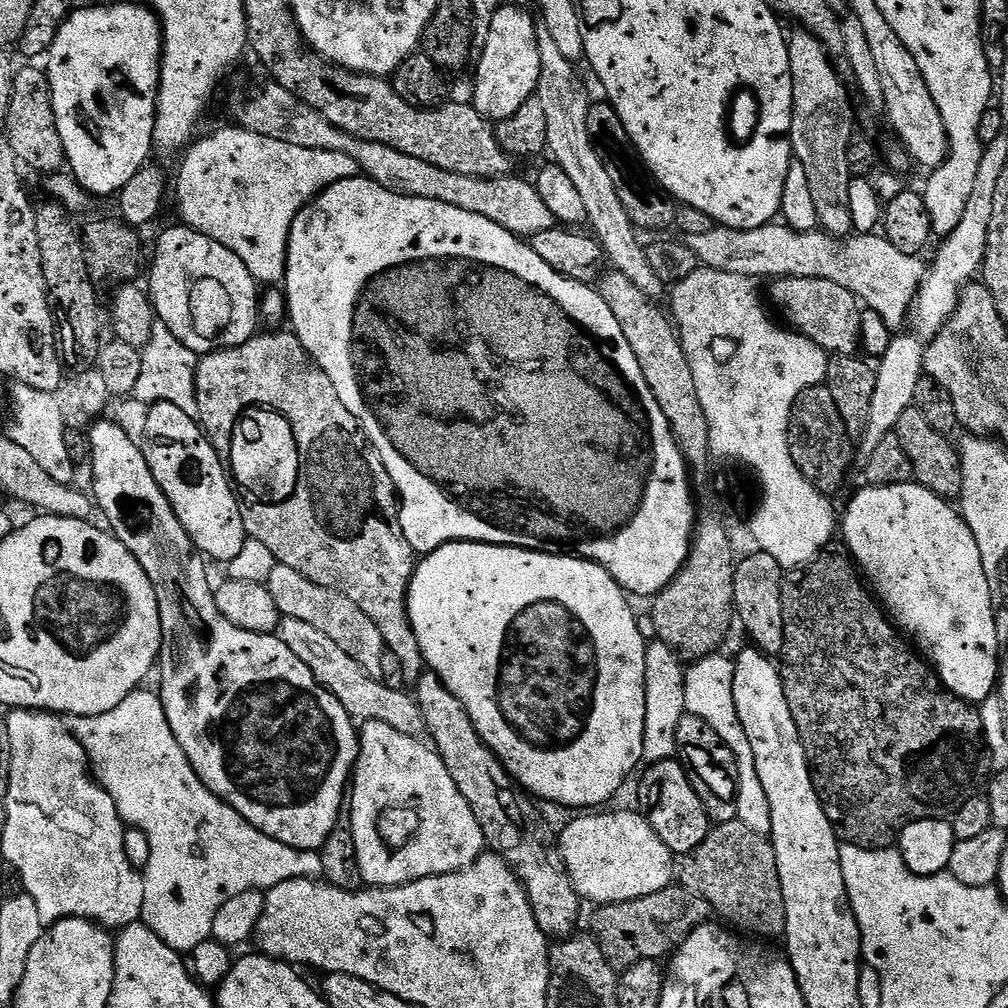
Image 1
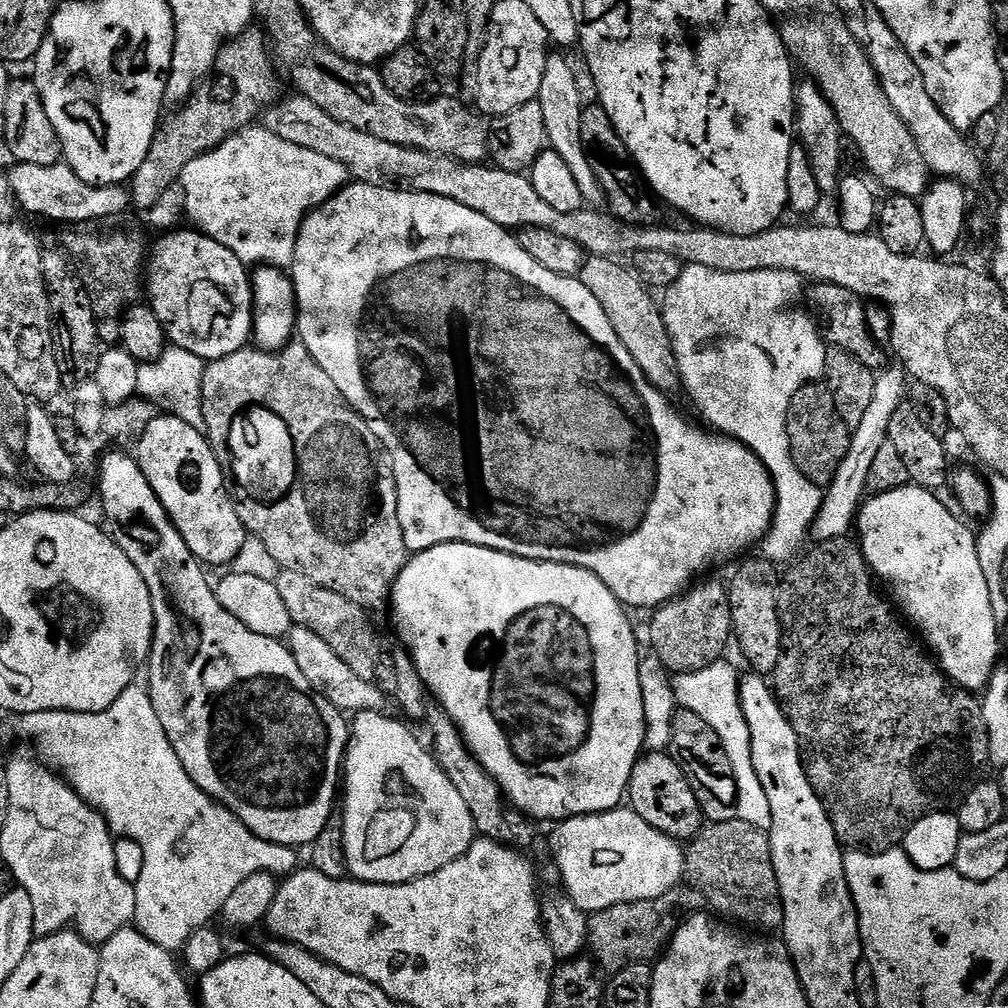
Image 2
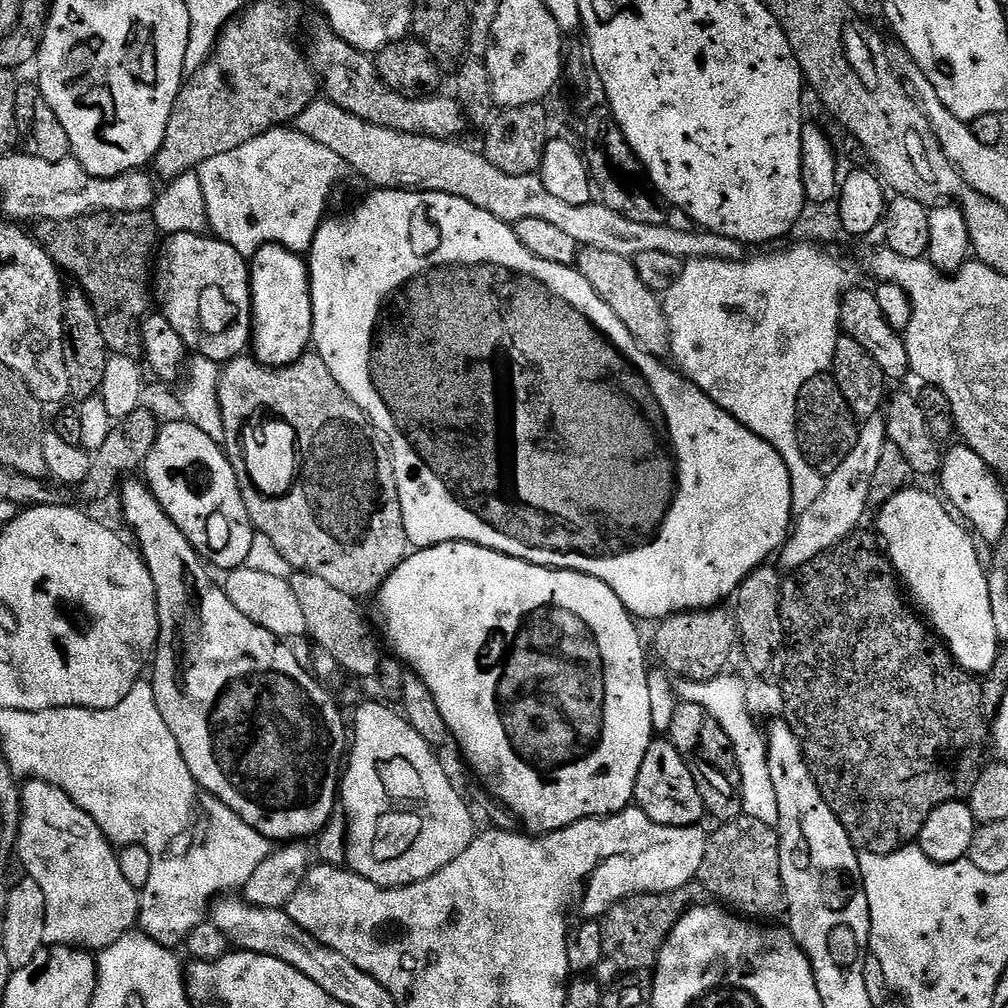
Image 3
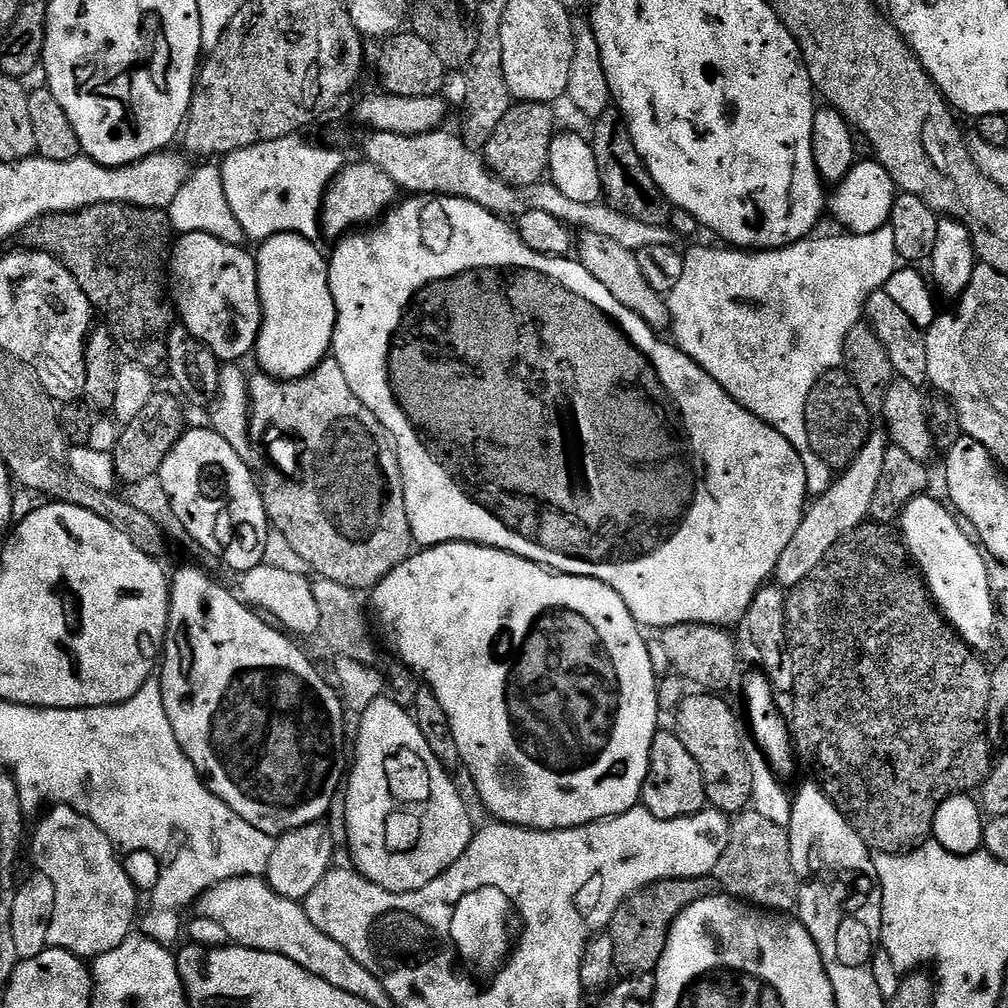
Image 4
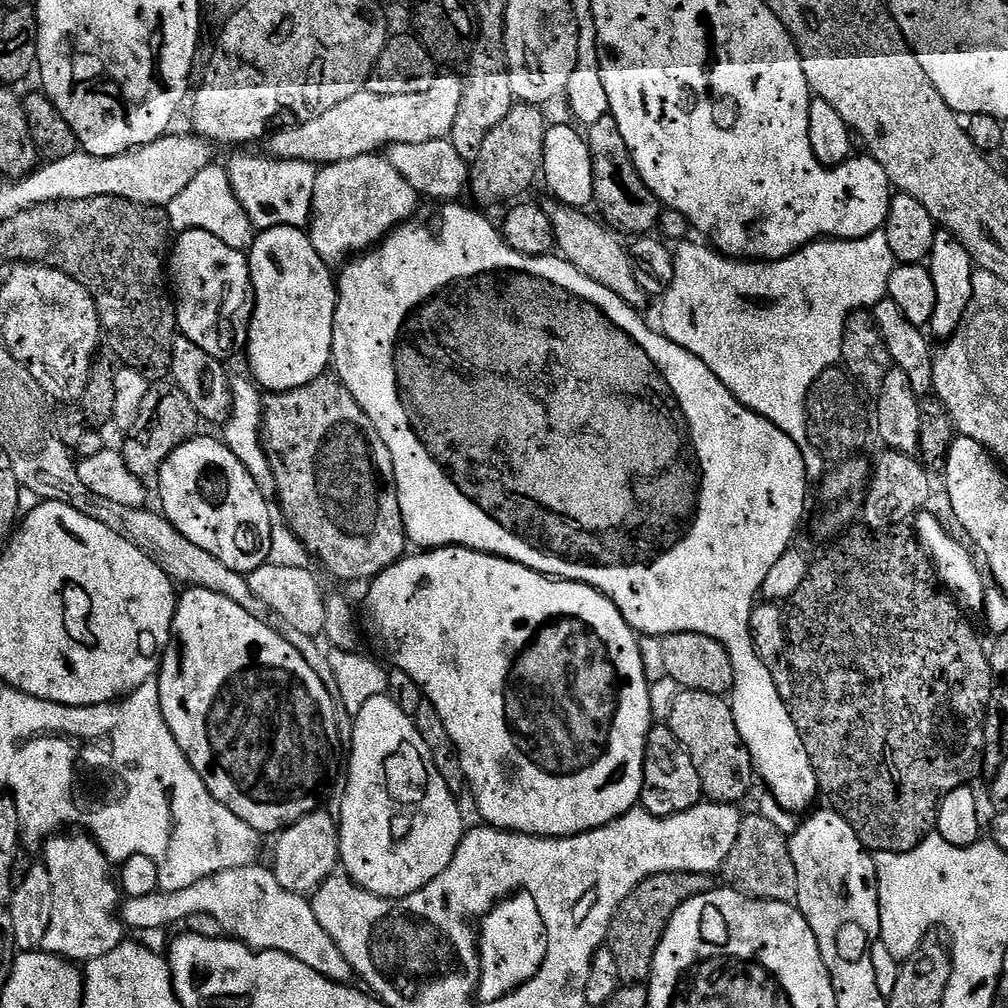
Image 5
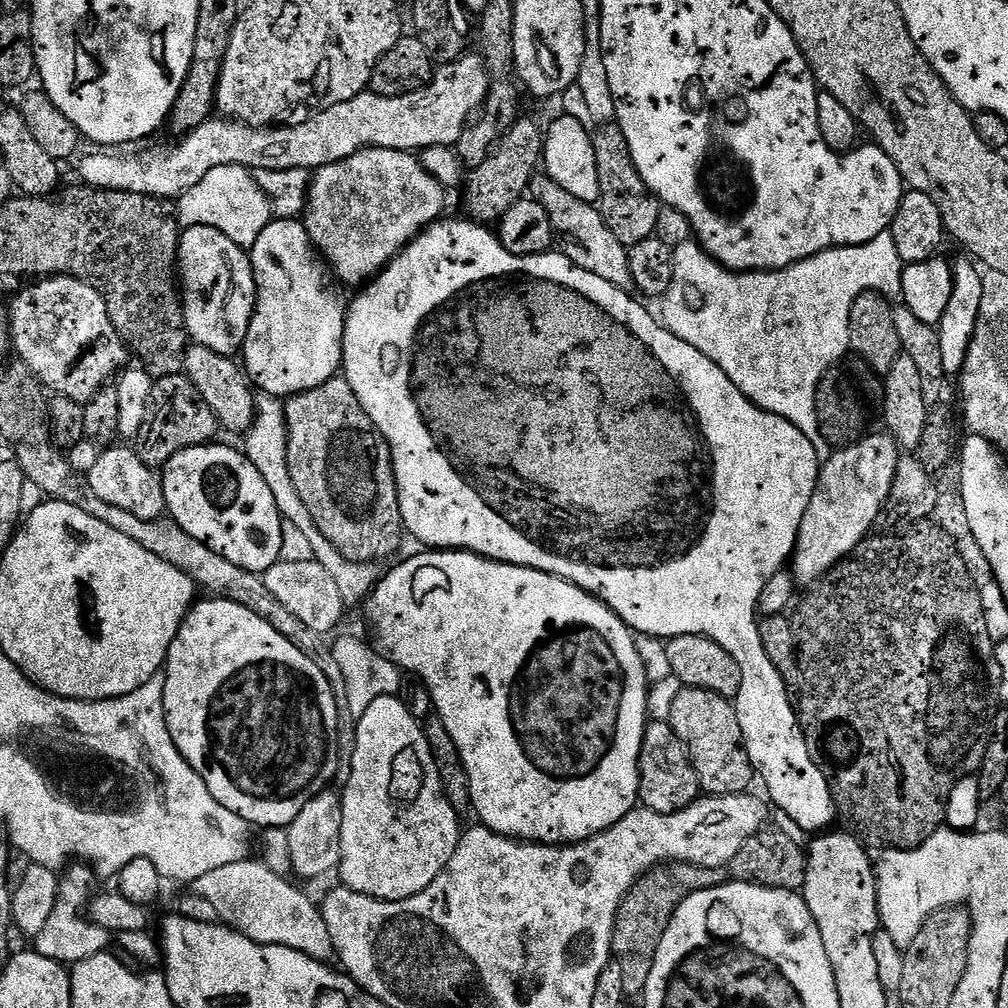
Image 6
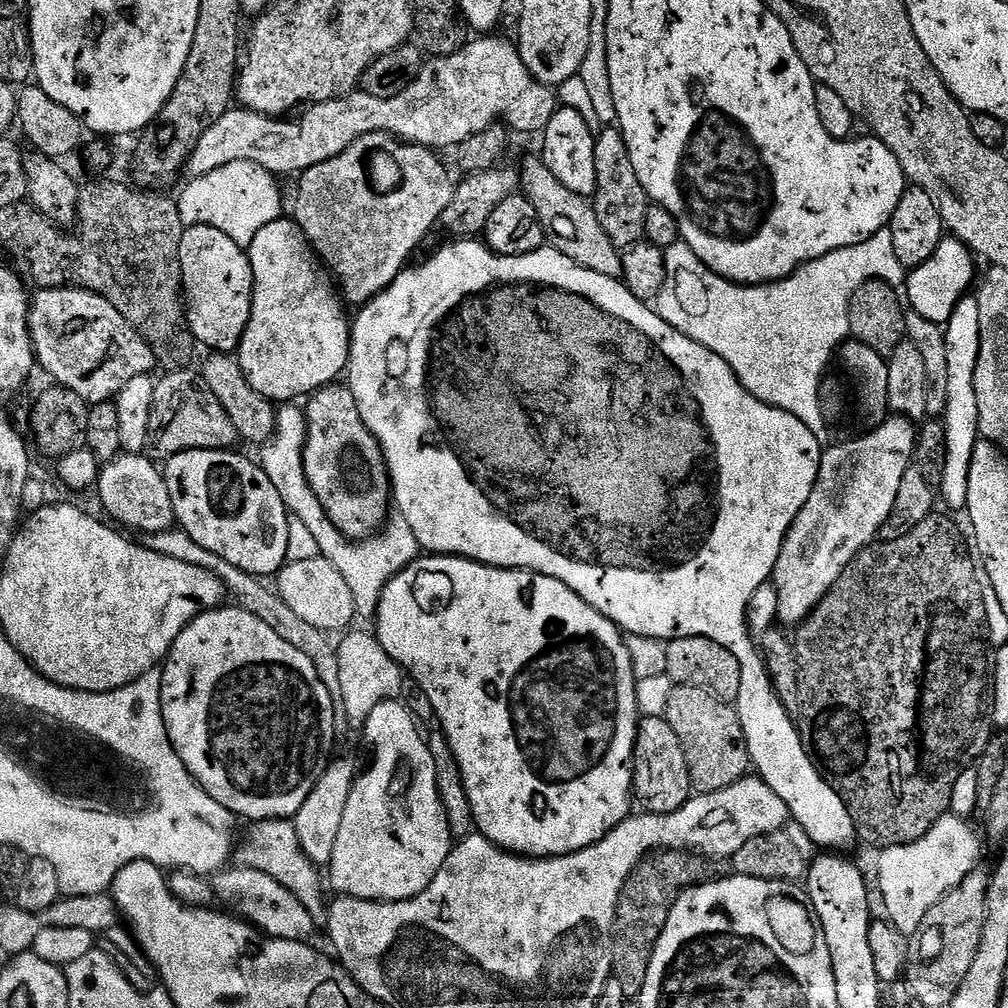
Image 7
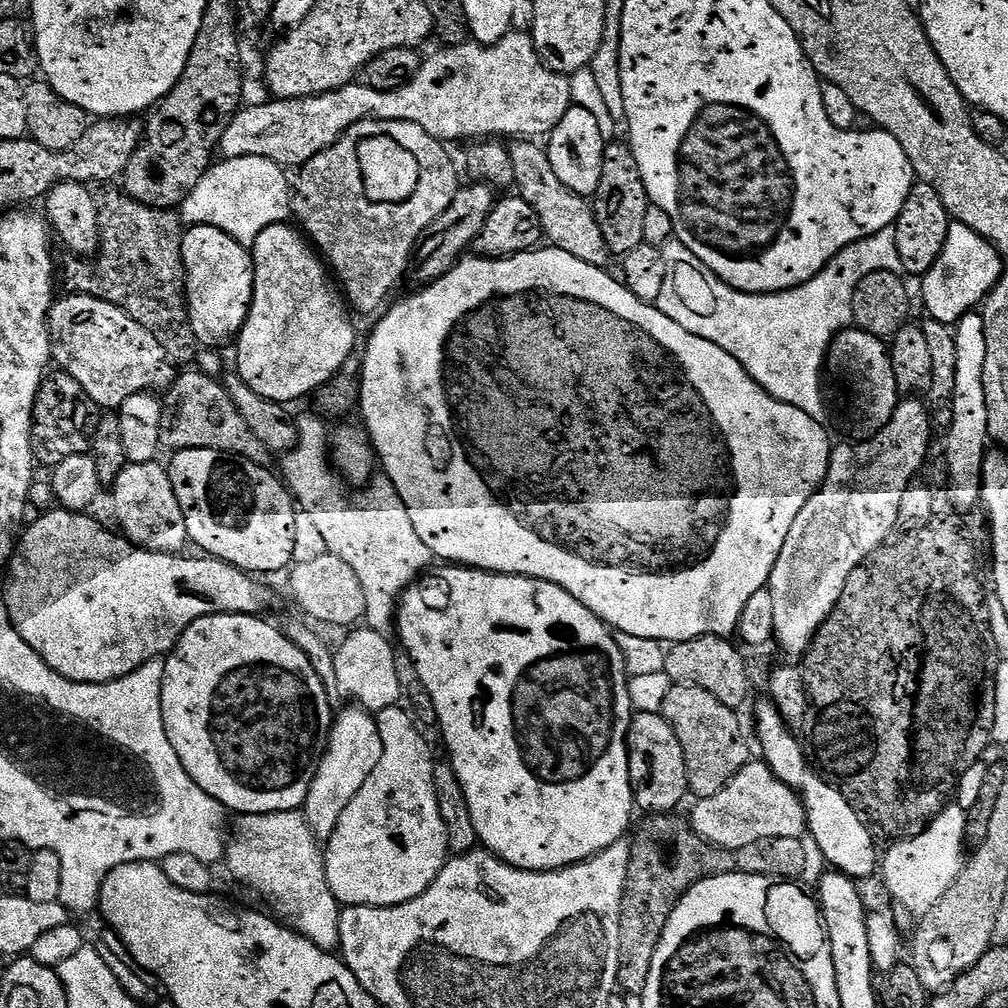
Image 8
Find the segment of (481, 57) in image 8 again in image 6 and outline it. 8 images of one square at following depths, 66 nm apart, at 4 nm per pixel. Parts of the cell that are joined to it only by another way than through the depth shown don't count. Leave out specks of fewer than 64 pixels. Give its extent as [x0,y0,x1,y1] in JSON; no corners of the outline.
[80,54,489,198]

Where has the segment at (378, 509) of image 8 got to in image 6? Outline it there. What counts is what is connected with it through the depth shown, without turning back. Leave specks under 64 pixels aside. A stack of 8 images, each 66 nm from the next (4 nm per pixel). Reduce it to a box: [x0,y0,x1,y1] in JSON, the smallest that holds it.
[244,391,380,608]

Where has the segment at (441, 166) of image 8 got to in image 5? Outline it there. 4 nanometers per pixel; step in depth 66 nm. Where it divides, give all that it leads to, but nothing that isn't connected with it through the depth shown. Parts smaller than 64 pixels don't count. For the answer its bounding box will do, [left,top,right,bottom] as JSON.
[310,155,417,262]

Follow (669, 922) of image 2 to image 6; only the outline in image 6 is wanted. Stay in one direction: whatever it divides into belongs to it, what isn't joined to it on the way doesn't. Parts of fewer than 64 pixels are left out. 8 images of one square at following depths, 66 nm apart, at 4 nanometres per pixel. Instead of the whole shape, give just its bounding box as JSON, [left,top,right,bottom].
[610,862,730,997]

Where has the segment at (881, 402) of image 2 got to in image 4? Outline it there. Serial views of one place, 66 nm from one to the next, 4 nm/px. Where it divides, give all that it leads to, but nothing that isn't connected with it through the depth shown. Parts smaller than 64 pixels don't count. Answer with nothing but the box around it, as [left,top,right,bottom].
[774,431,890,590]

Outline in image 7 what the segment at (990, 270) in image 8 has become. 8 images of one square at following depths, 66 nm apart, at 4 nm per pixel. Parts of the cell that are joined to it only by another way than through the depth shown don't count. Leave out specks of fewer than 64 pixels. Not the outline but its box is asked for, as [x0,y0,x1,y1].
[904,236,975,325]

